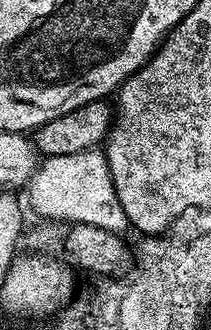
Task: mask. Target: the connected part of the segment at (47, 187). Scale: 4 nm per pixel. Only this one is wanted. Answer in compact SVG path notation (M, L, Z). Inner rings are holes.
M98 149L42 159L28 181L28 190L28 207L31 206L35 213L51 219L48 221L93 225L116 234L128 229L127 215L117 198L107 157Z

